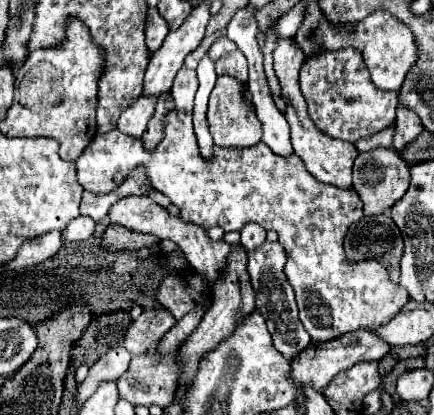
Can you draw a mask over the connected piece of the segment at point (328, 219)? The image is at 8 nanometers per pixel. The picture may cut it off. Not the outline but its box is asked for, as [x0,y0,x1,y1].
[76,67,410,345]

